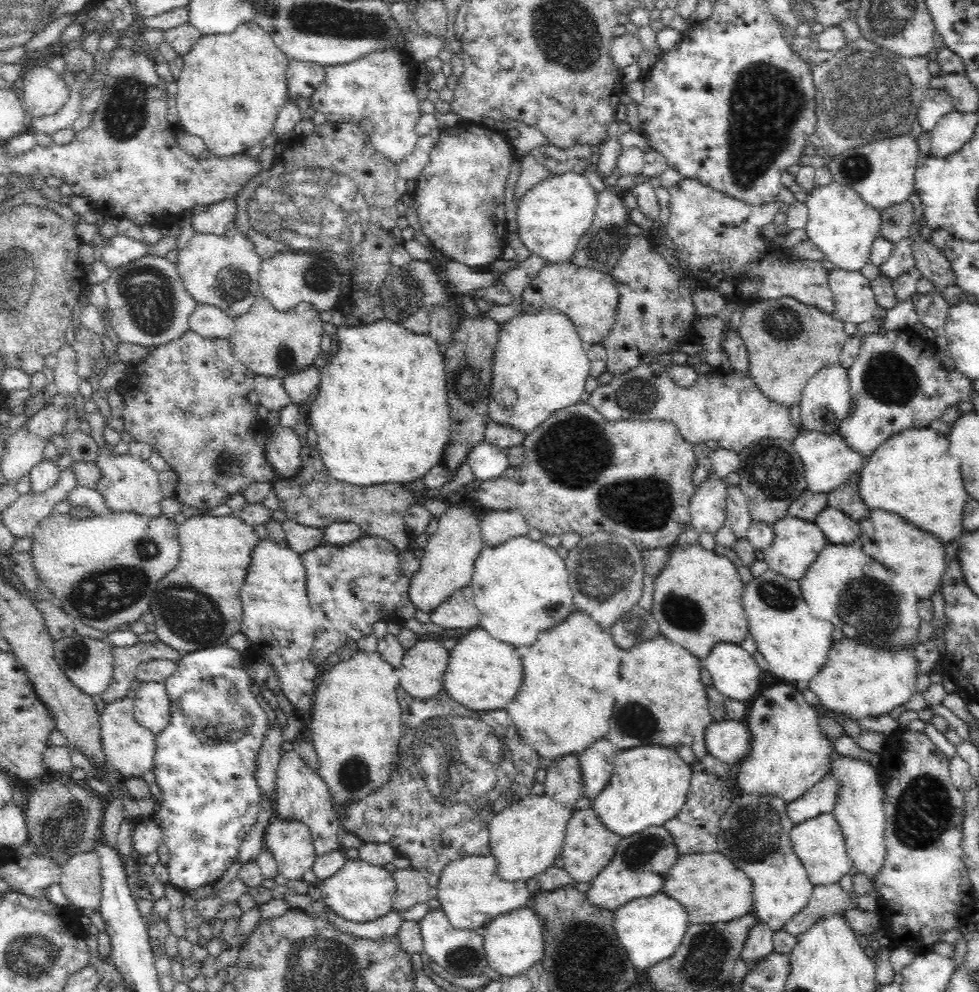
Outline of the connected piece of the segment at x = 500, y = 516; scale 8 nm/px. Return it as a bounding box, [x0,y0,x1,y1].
[481,510,528,547]

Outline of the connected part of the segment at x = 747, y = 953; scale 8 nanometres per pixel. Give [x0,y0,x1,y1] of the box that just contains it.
[741,921,774,967]

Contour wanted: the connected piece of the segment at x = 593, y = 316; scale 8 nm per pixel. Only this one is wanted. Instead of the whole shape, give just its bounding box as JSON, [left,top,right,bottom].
[521,263,617,351]

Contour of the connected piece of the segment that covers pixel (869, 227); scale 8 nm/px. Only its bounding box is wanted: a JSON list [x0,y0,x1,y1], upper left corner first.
[805,181,880,272]

